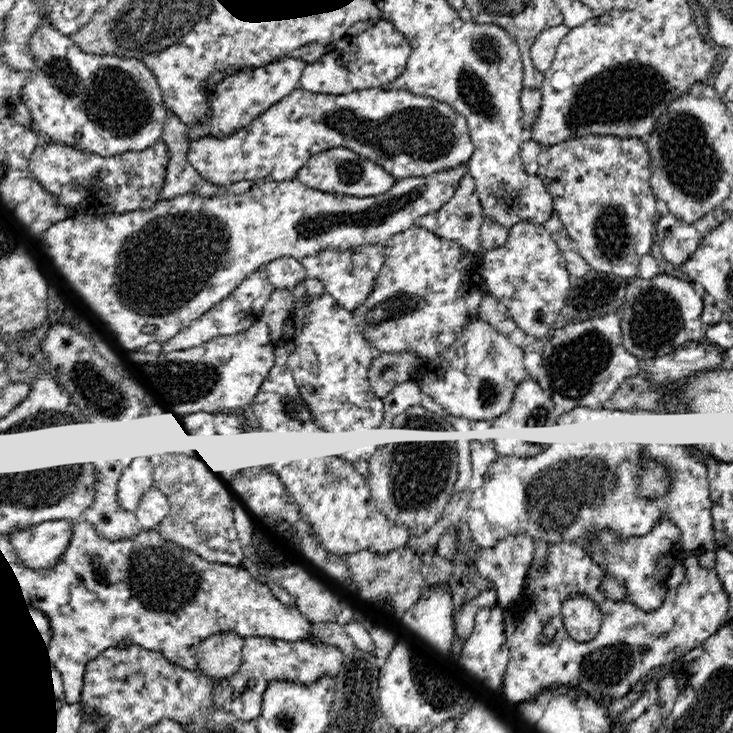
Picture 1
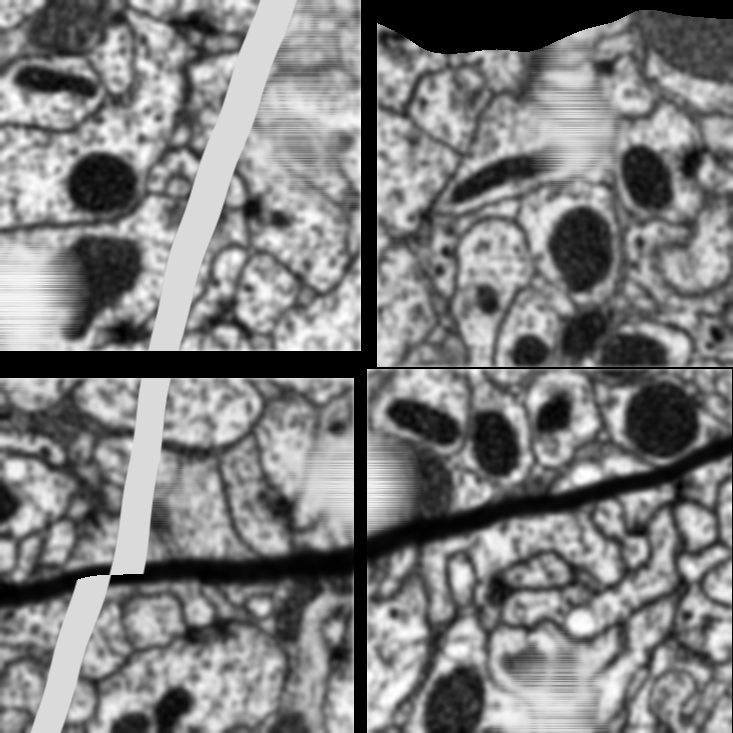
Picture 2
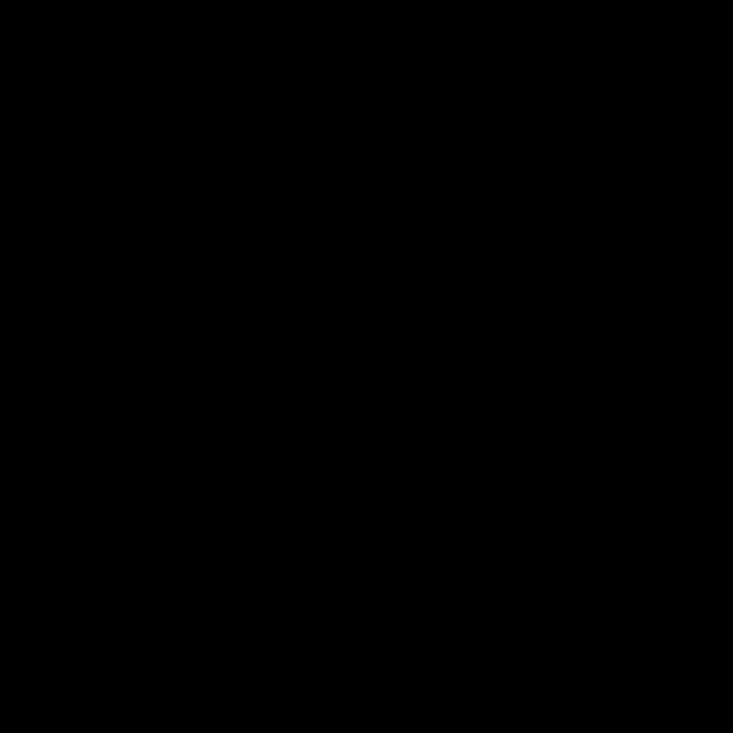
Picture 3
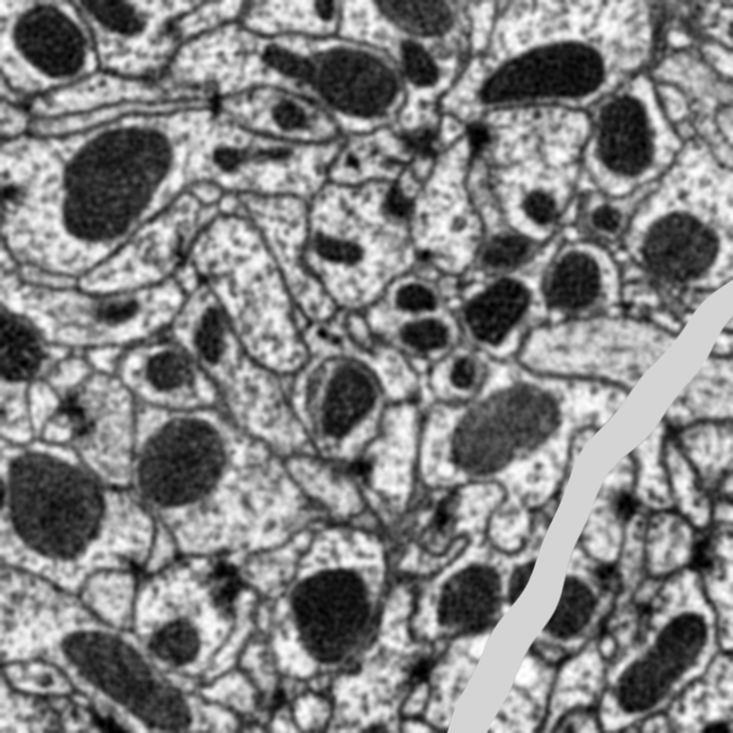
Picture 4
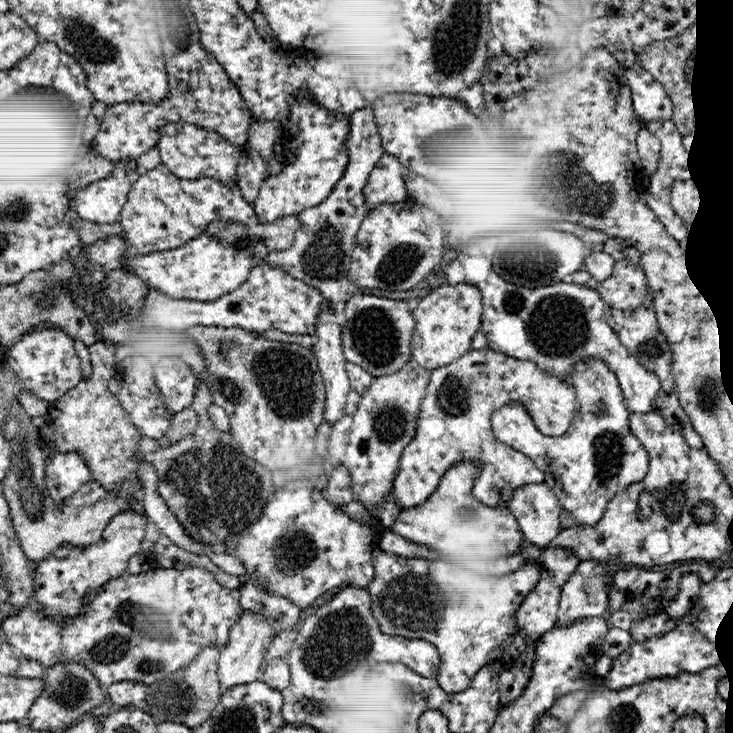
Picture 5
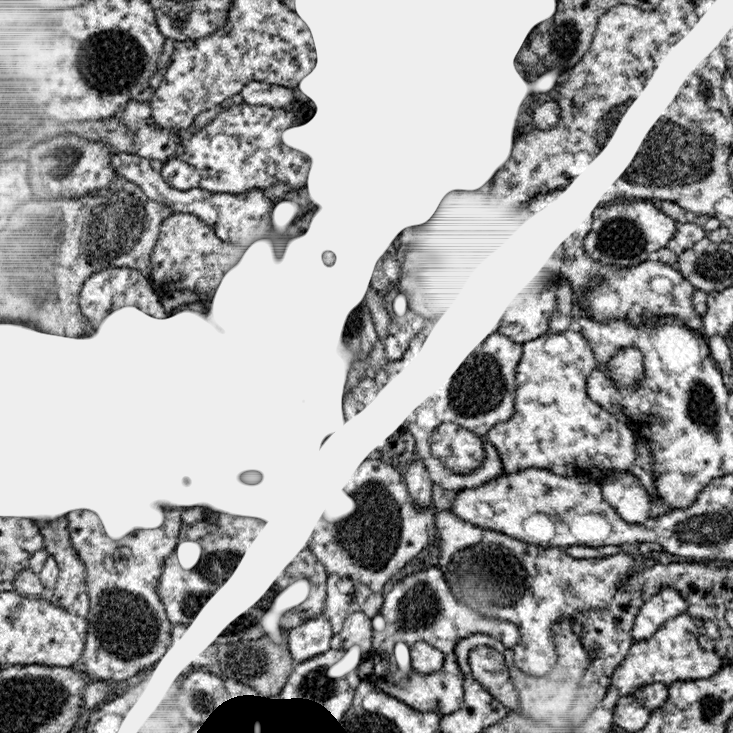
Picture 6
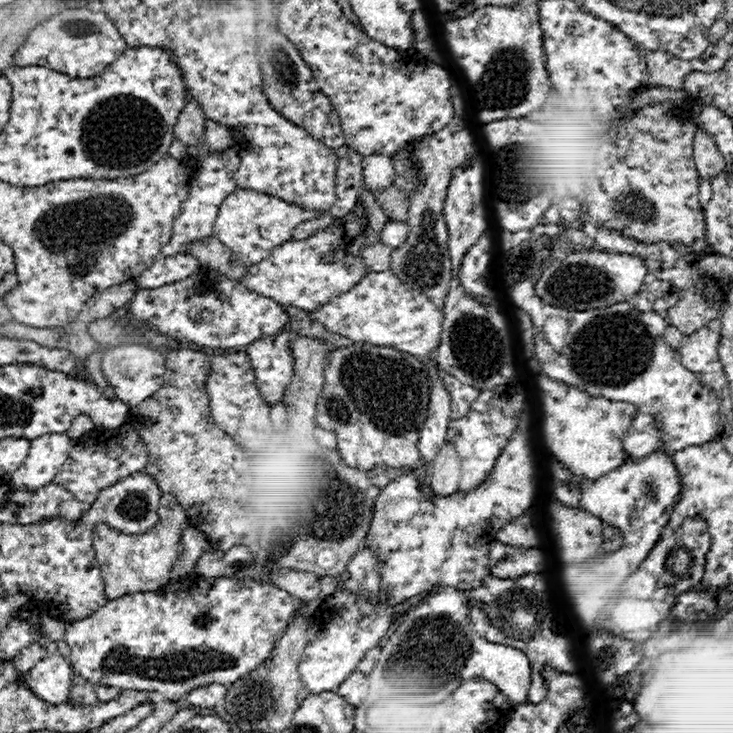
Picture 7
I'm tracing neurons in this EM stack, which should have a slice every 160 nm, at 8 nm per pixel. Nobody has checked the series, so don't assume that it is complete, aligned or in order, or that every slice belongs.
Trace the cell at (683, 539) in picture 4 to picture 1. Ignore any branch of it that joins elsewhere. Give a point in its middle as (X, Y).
(629, 645)

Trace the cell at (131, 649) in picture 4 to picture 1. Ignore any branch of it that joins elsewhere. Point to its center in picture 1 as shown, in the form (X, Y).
(126, 688)

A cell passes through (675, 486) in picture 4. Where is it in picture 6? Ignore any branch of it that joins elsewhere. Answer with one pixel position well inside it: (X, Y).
(653, 289)

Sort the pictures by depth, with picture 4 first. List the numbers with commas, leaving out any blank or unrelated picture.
4, 1, 2, 7, 5, 6

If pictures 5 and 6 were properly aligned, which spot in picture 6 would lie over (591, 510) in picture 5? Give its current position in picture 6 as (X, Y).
(682, 499)

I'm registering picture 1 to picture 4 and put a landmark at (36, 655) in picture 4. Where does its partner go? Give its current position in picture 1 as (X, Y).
(146, 726)

